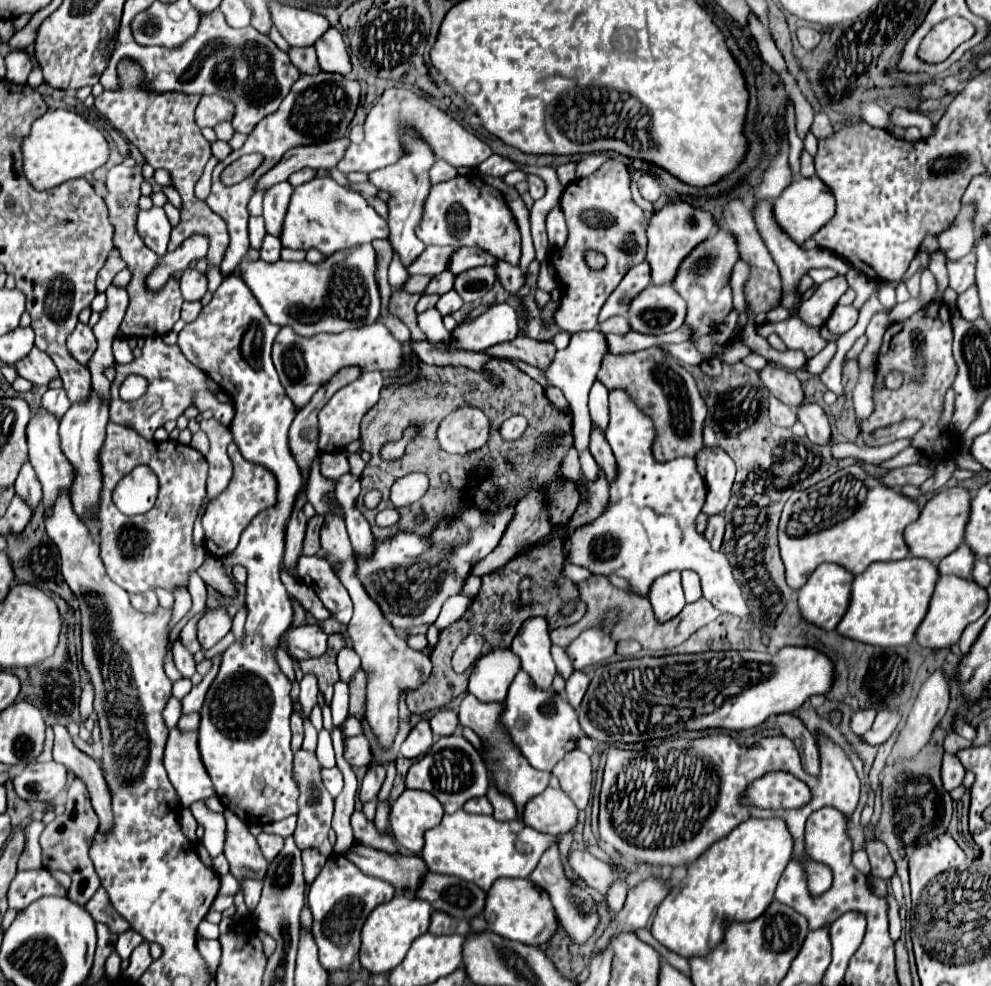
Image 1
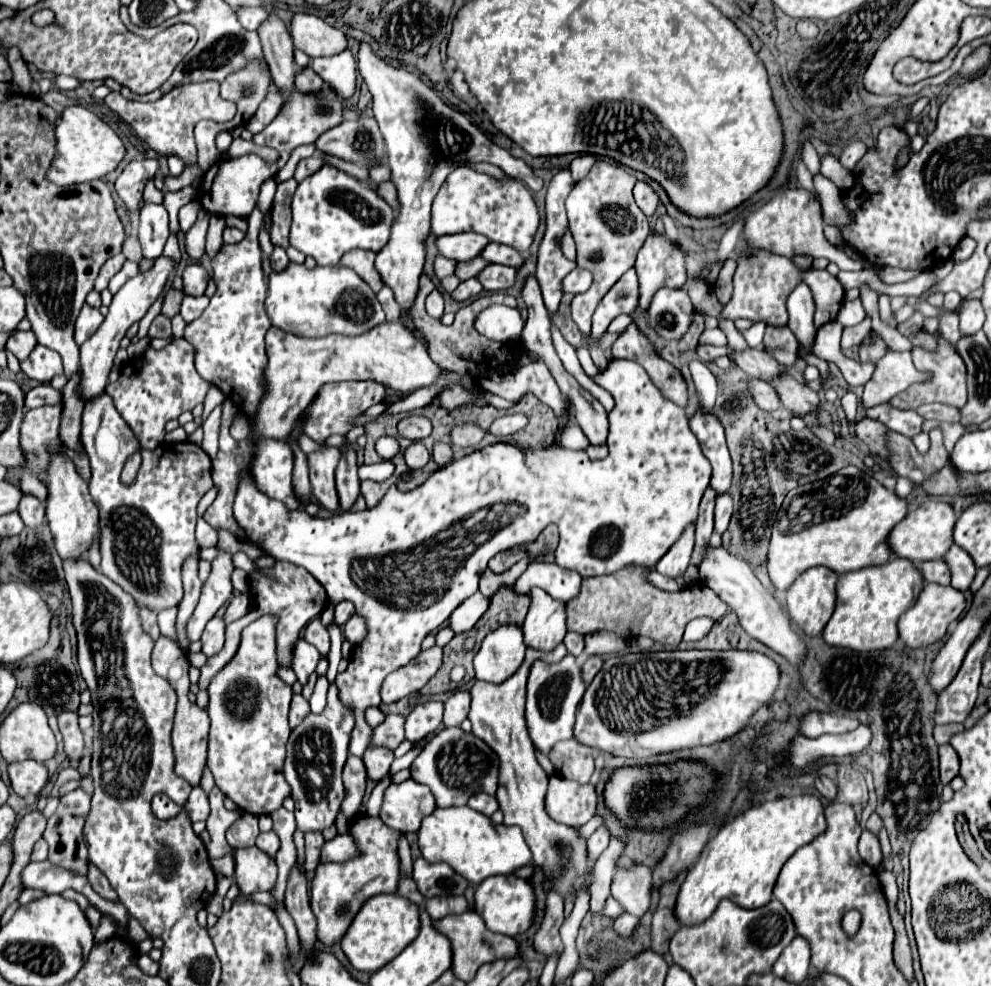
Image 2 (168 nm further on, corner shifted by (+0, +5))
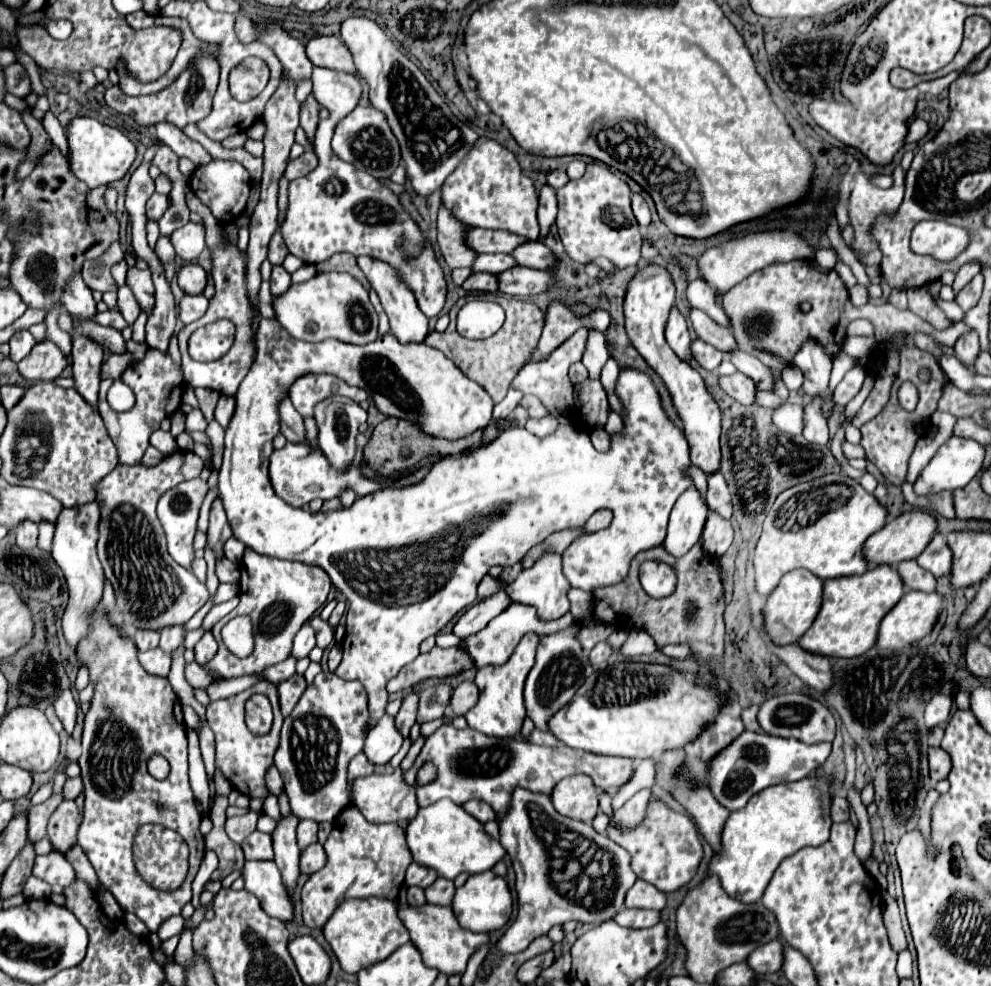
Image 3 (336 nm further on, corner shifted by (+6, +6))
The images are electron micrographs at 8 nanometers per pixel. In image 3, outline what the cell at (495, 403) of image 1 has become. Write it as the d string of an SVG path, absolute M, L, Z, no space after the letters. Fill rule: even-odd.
M386 418L382 424L376 426L370 442L366 444L364 448L364 458L370 462L370 466L382 474L382 476L398 476L398 474L404 474L416 466L420 466L420 462L424 462L426 458L434 458L434 456L446 456L446 454L458 454L462 452L464 448L472 446L474 442L478 442L484 434L484 428L474 432L472 436L466 436L462 440L456 440L456 442L450 442L450 440L438 440L438 438L432 438L432 436L426 436L422 434L416 426L412 426L410 422L404 422L404 420L398 420L398 418ZM408 448L410 452L410 460L404 460L402 456L402 450Z

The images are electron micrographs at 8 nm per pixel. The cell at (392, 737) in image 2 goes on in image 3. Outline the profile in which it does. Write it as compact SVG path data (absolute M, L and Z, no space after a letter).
M416 692L408 694L408 696L404 698L404 702L402 702L400 712L396 714L396 726L398 726L398 730L402 732L402 736L408 736L408 734L410 734L410 728L412 728L414 722L416 722L418 700L420 700L420 698L418 698Z

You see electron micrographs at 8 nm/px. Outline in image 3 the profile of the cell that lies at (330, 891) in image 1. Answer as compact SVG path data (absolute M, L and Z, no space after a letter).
M356 806L344 808L334 820L334 828L324 842L326 864L314 872L302 886L302 916L310 928L322 928L332 912L348 898L388 898L398 900L404 884L404 872L412 862L404 844L404 830L396 824L372 824Z

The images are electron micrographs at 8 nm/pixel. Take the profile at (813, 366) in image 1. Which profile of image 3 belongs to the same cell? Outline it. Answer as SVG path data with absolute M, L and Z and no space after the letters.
M786 366L786 368L782 370L782 382L786 384L788 390L798 390L798 388L802 386L802 382L804 382L804 376L802 376L800 368L796 368L796 366Z

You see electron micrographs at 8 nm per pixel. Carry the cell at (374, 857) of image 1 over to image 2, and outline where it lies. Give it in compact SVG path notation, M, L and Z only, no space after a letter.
M350 833L336 835L322 849L322 861L350 861L354 857L358 857L358 847Z

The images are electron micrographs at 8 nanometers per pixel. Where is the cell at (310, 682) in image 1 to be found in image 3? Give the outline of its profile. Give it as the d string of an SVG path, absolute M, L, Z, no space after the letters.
M306 622L300 632L294 638L294 648L292 648L292 656L294 658L304 658L310 654L310 650L316 646L316 638L314 638L314 628Z

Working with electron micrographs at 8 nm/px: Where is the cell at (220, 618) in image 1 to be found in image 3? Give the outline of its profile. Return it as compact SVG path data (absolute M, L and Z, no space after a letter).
M206 632L206 634L202 636L202 640L200 640L200 642L196 644L196 648L194 648L194 652L196 652L196 662L198 662L200 666L208 664L208 662L216 656L216 650L218 650L218 644L216 644L212 632Z

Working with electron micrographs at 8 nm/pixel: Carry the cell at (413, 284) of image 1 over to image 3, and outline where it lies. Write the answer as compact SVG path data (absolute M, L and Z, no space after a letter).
M444 206L438 210L438 244L442 250L442 256L450 268L460 266L472 266L476 260L476 250L472 250L466 244L466 232L470 228L454 220L452 212L448 212Z

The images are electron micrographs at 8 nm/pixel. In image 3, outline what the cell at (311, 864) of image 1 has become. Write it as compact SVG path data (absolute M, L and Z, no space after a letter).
M300 820L300 824L298 824L298 846L300 846L300 850L314 844L316 834L318 834L318 824L314 820Z

